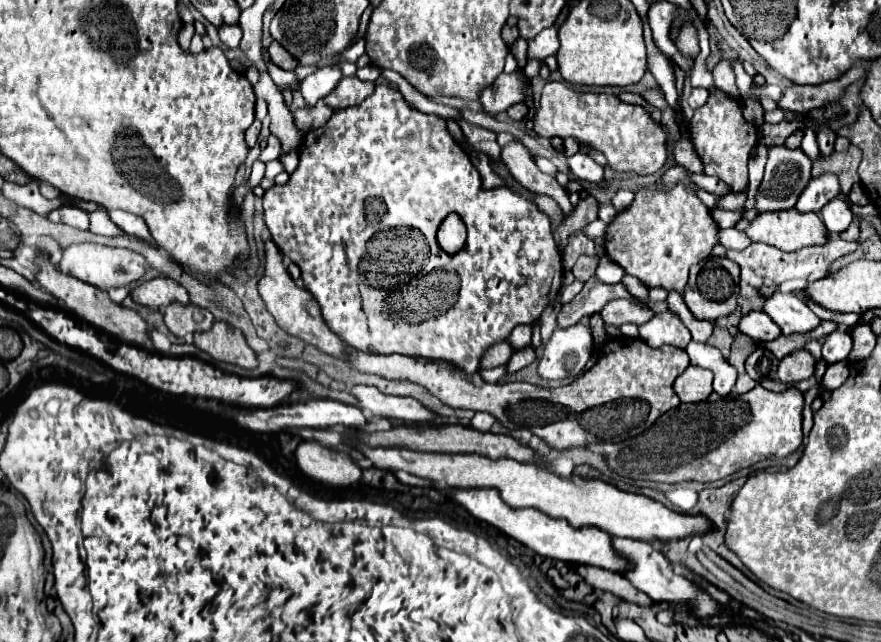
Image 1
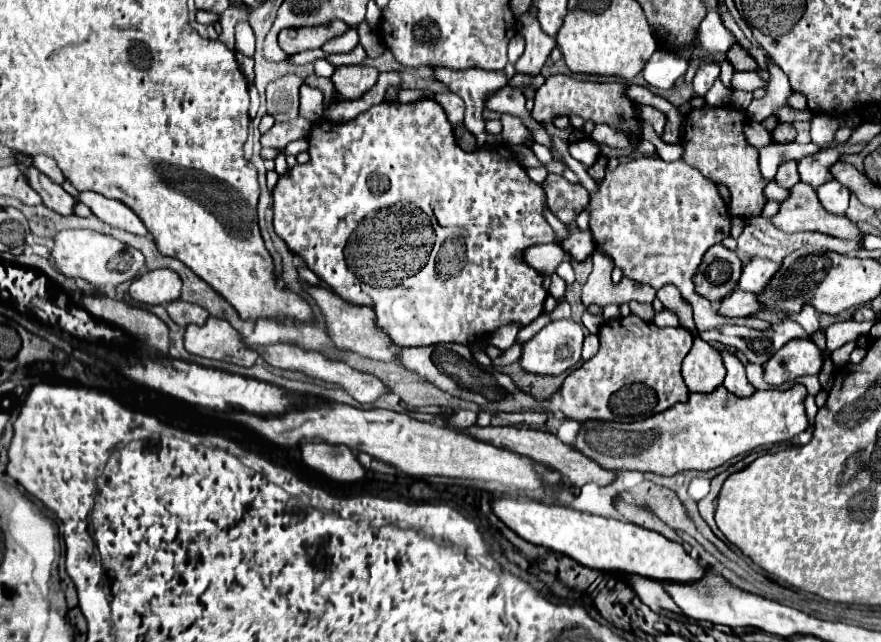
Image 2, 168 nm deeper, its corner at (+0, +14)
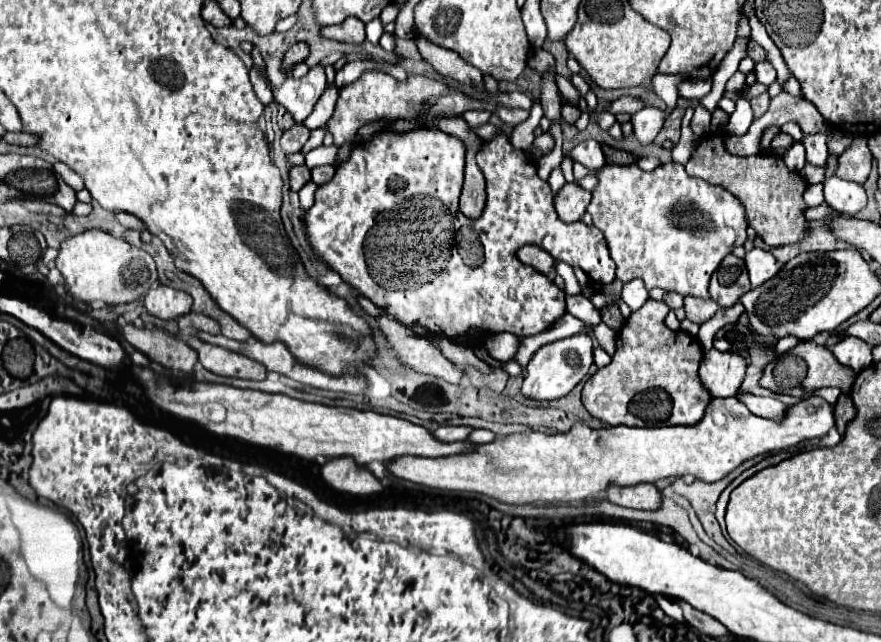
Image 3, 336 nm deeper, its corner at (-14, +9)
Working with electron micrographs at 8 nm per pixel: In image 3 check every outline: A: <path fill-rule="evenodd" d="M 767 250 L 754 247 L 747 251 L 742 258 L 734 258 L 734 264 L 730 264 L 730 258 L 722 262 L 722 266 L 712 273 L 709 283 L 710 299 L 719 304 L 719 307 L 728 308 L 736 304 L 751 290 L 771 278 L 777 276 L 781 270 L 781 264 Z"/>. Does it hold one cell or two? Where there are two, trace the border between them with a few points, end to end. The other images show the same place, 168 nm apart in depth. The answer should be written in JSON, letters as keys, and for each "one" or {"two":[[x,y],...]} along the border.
{"A":{"two":[[743,258],[747,272],[751,286]]}}

